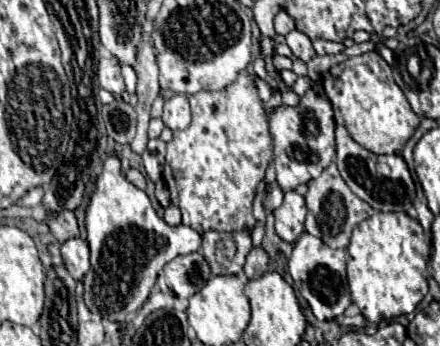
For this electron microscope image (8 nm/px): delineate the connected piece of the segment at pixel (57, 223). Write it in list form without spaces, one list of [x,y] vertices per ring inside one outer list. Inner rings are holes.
[[[61,211],[61,215],[49,215],[47,225],[59,243],[79,237],[79,225],[77,225],[77,219],[71,211]]]

